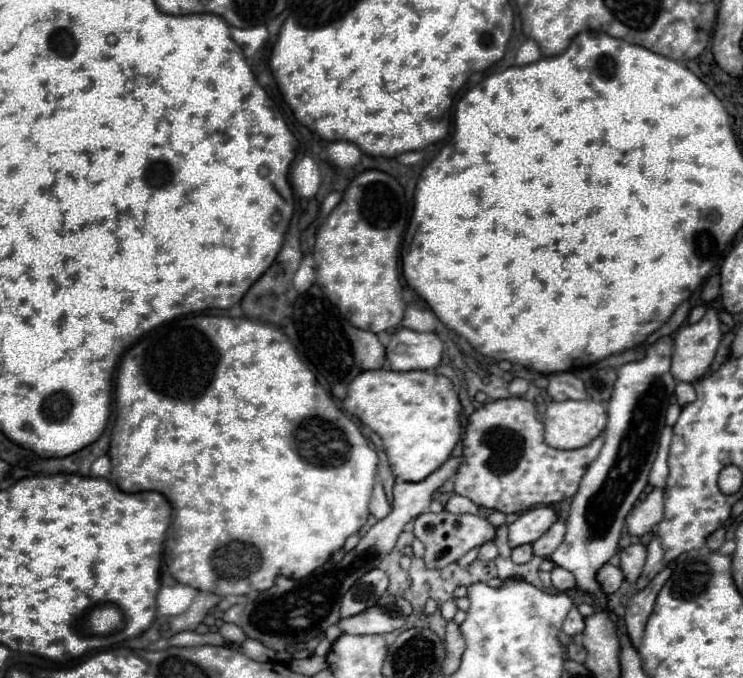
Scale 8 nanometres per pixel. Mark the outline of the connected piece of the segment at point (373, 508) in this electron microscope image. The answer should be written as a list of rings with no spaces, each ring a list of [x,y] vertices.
[[[379,481],[375,483],[375,489],[373,489],[373,495],[371,495],[371,503],[369,503],[369,511],[377,519],[385,519],[391,513],[391,505],[389,505],[389,501],[385,497],[385,491],[383,491],[383,485]]]

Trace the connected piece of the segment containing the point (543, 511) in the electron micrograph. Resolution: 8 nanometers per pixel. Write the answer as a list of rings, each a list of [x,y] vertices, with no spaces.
[[[535,507],[517,517],[509,525],[509,545],[519,547],[525,543],[537,541],[541,535],[549,531],[549,527],[559,519],[553,507]]]

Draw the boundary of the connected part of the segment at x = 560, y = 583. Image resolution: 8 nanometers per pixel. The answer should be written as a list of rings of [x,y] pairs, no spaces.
[[[555,567],[553,573],[551,573],[551,577],[553,577],[553,587],[557,591],[569,591],[571,587],[575,587],[573,575],[569,571],[565,571],[563,567]]]

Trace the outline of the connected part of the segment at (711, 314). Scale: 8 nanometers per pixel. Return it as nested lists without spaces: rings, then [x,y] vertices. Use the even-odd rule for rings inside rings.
[[[707,309],[695,325],[681,327],[675,333],[675,351],[671,375],[677,381],[693,383],[709,369],[721,341],[721,321],[717,309]]]

